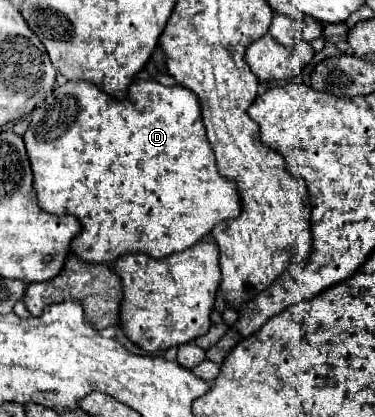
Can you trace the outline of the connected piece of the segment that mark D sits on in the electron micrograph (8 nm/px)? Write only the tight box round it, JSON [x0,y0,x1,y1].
[24,80,242,264]

